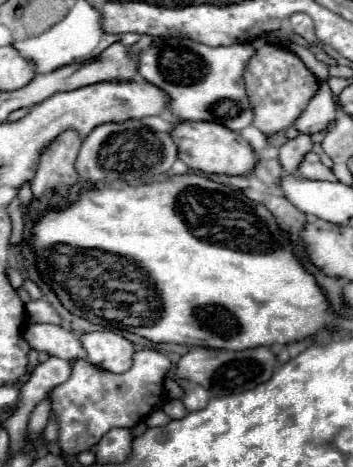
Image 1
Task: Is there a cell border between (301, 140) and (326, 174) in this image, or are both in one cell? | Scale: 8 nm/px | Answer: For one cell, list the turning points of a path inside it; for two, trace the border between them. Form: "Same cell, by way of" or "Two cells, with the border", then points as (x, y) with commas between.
Two cells, with the border (297, 175), (299, 164), (301, 164), (303, 158), (305, 158), (305, 156), (309, 154), (309, 152), (312, 152), (314, 149)

